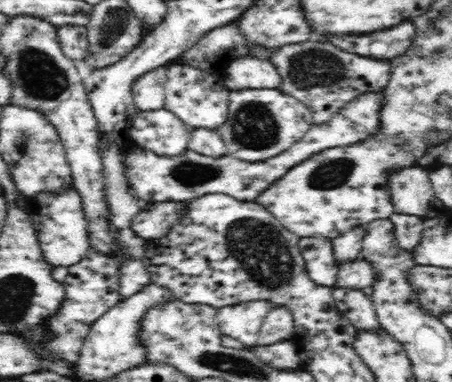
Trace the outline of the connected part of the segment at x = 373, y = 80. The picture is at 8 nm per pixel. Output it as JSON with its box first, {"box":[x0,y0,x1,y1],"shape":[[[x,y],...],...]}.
{"box":[271,41,389,125],"shape":[[[307,41],[289,44],[273,51],[271,63],[279,72],[280,90],[304,103],[313,114],[317,125],[327,123],[345,104],[367,92],[384,89],[389,81],[389,63],[381,59],[369,59],[337,49],[331,43]]]}

